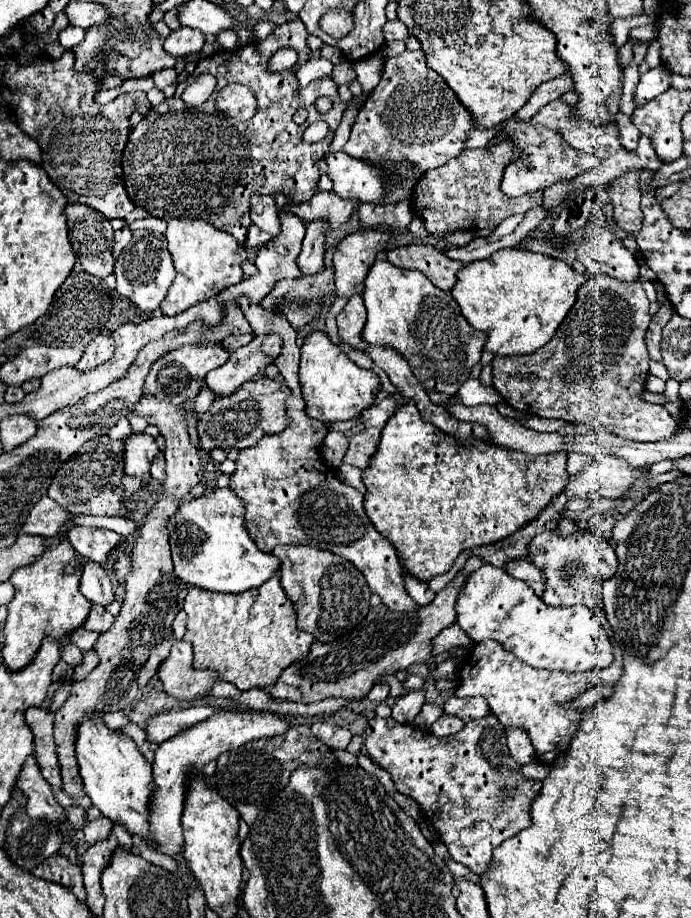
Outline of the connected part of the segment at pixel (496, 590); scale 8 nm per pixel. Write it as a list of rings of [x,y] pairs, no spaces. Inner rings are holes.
[[[485,563],[469,575],[457,599],[457,625],[475,643],[497,639],[507,651],[531,667],[569,673],[609,667],[613,663],[613,647],[599,623],[599,617],[583,605],[561,609],[545,605],[525,583],[507,575],[505,569],[489,567]],[[561,635],[565,637],[563,643]]]

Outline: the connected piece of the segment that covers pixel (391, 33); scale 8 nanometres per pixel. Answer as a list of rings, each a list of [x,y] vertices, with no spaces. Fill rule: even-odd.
[[[387,21],[383,27],[383,37],[385,41],[395,41],[395,39],[407,39],[409,31],[405,27],[405,23],[401,21]]]

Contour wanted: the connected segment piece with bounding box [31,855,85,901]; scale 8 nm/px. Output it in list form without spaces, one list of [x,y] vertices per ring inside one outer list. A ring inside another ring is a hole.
[[[53,855],[53,857],[45,859],[45,863],[37,865],[31,873],[39,879],[65,885],[67,889],[71,889],[71,893],[77,897],[77,901],[85,899],[85,889],[81,883],[81,867],[61,855]]]

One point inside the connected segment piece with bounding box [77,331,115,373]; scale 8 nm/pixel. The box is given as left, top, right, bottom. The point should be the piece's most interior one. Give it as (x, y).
(101, 348)

